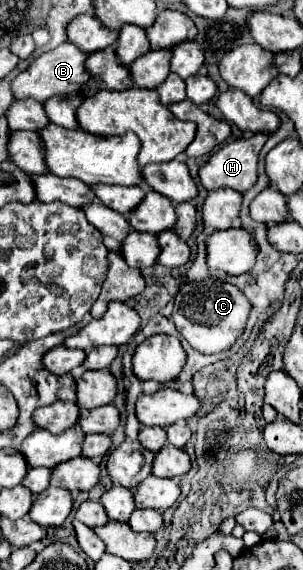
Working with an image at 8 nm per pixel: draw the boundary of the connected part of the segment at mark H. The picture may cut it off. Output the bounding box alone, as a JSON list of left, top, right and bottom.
[198,134,266,194]

